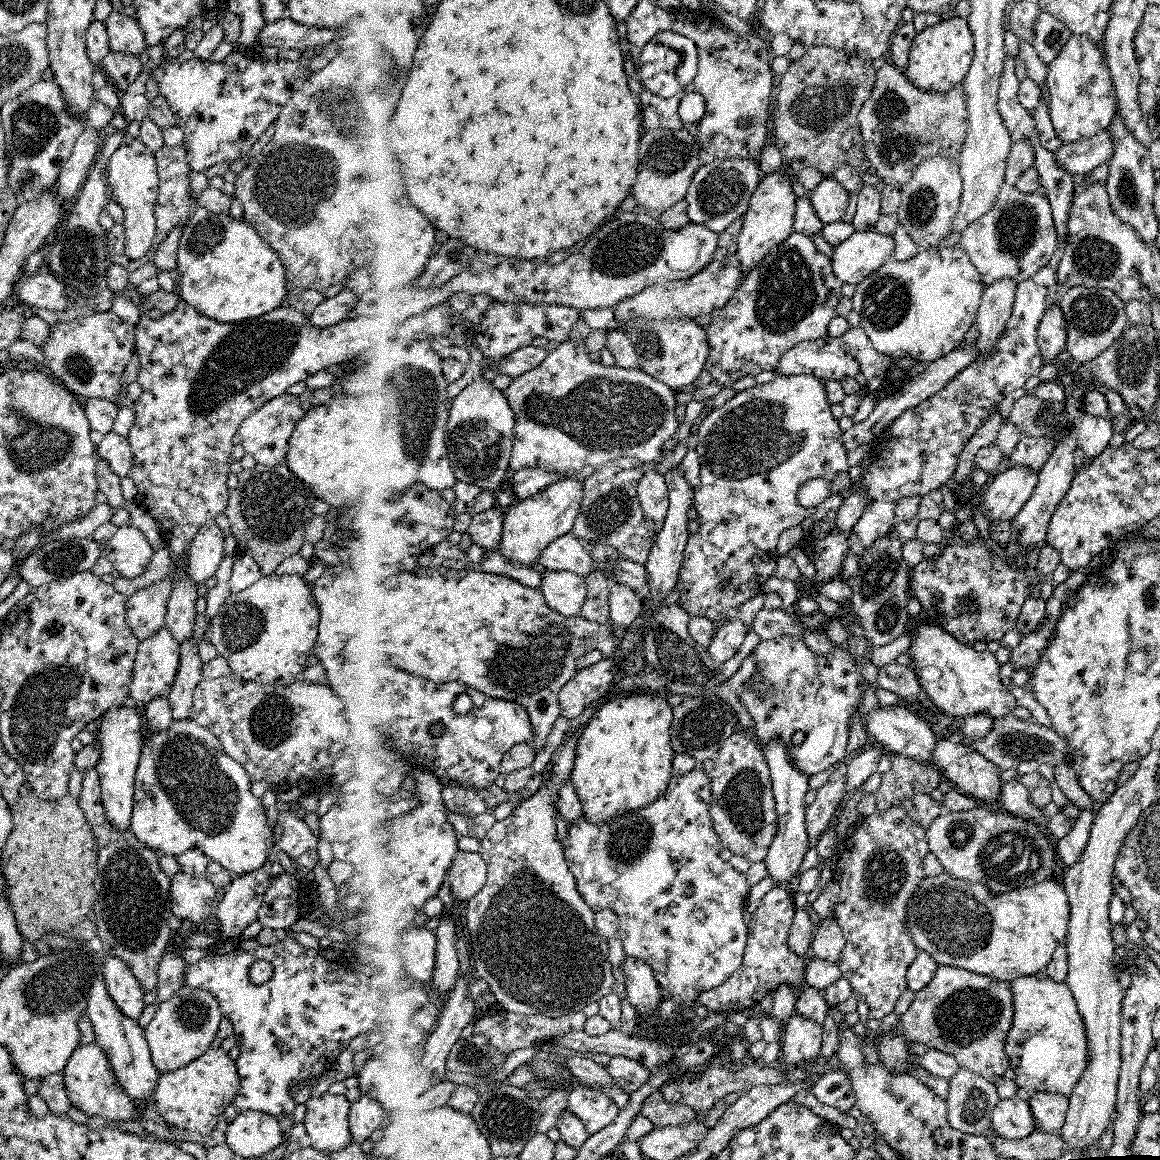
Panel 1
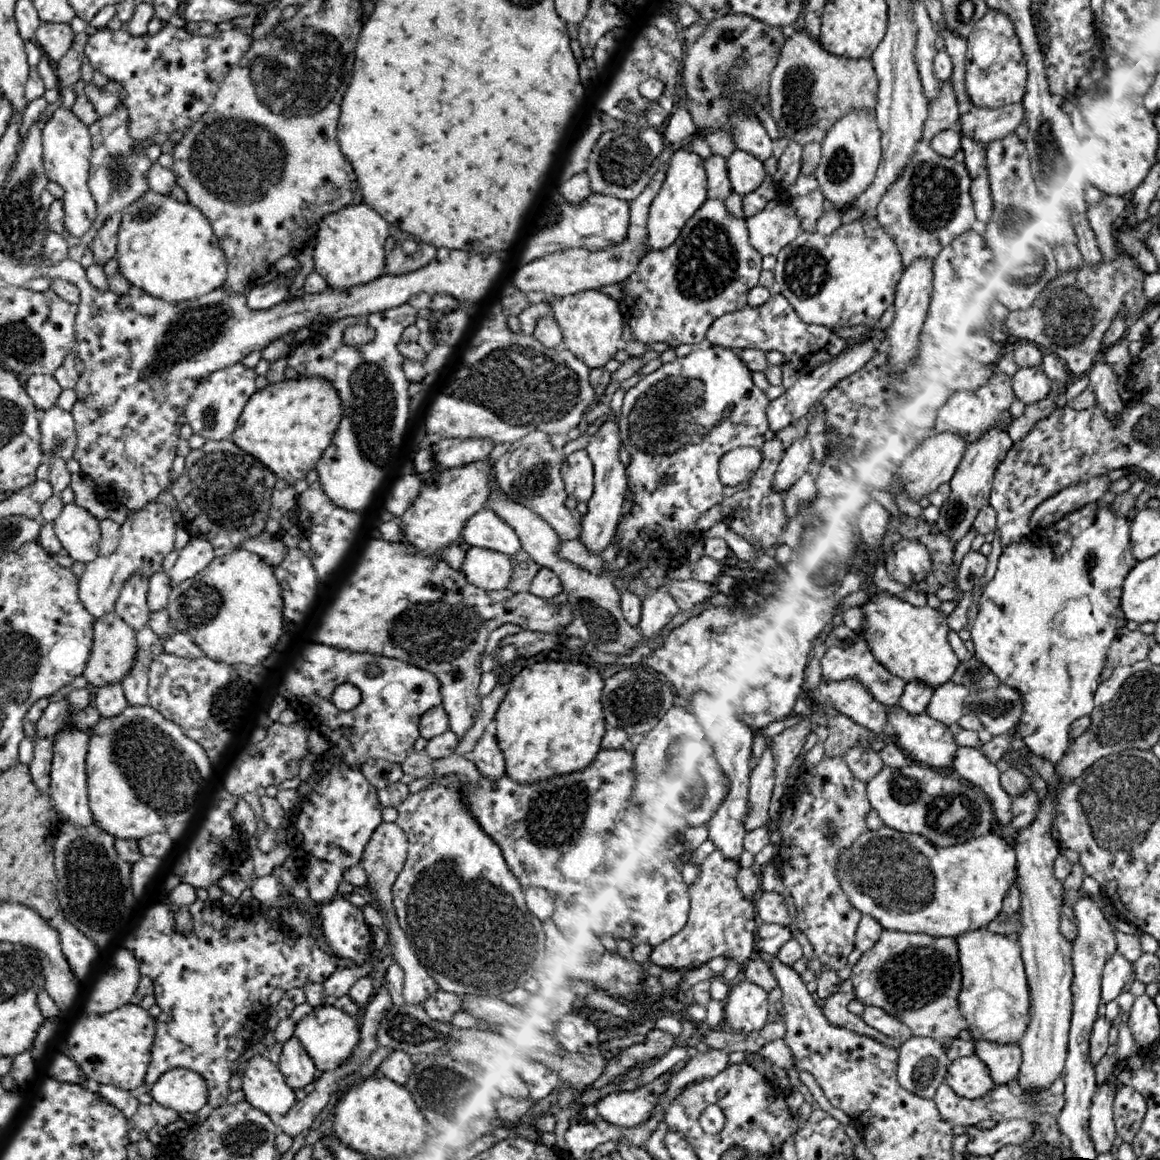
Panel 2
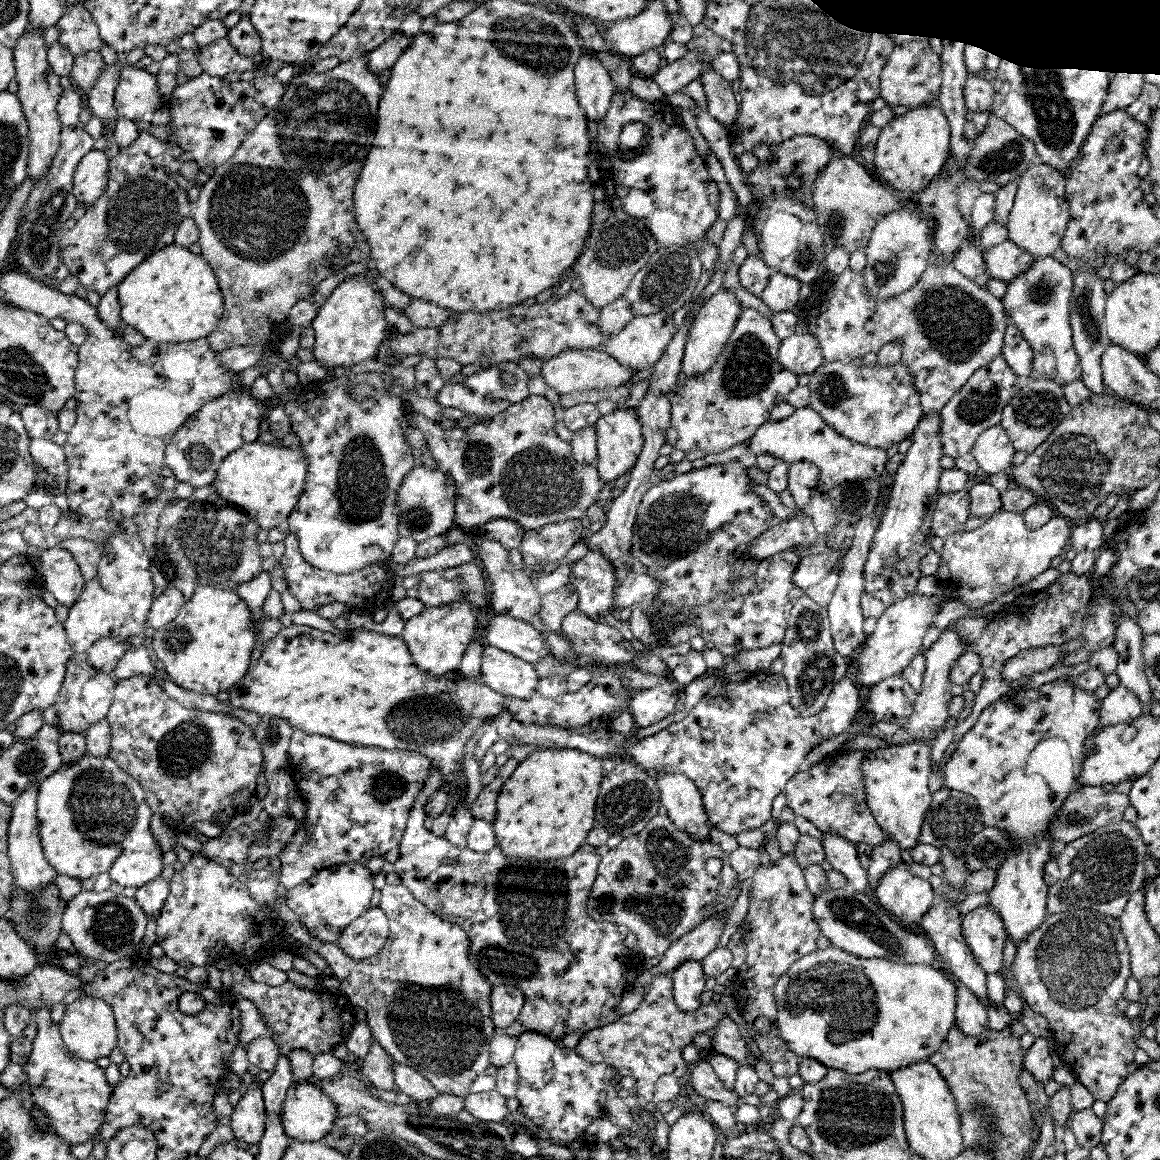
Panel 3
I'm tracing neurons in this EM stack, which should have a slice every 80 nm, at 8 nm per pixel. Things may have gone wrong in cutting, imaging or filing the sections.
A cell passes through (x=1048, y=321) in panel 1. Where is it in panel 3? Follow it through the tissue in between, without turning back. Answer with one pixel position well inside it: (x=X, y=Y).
(x=993, y=451)

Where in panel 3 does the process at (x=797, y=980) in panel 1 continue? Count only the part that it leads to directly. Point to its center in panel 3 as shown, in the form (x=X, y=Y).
(x=649, y=1043)

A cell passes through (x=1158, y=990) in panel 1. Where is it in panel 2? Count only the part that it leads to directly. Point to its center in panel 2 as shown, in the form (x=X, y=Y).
(x=1096, y=941)

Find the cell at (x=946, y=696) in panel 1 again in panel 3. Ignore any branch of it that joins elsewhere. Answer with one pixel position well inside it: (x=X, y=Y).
(x=895, y=777)

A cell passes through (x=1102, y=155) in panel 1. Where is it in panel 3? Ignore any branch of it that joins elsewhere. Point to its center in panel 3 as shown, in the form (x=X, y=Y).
(x=1005, y=261)

